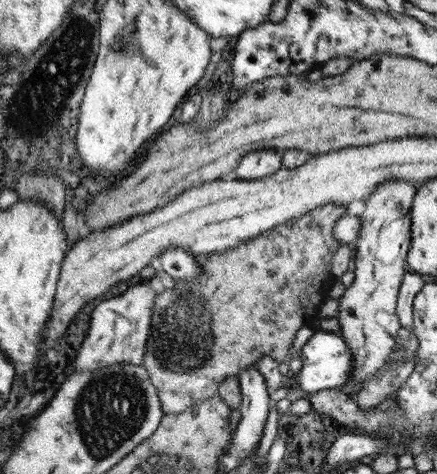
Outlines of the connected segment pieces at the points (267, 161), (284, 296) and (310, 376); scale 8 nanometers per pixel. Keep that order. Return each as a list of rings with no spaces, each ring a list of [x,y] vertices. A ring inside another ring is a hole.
[[[261,149],[243,155],[236,163],[232,177],[251,181],[271,176],[281,166],[281,152],[277,149]]]
[[[324,204],[323,206],[310,210],[307,214],[302,214],[299,218],[288,220],[286,223],[275,225],[265,233],[261,233],[252,239],[247,239],[238,244],[232,250],[222,251],[221,254],[210,254],[209,256],[200,256],[200,274],[191,280],[174,280],[175,285],[172,288],[163,289],[159,294],[155,294],[155,302],[152,308],[150,327],[147,340],[145,341],[144,353],[141,365],[145,367],[148,379],[155,387],[158,393],[160,409],[164,415],[177,414],[183,412],[187,407],[193,407],[202,400],[214,397],[218,390],[218,384],[226,379],[226,376],[238,376],[238,372],[256,364],[259,355],[270,356],[273,360],[288,363],[290,360],[289,348],[297,330],[301,326],[311,325],[315,318],[319,306],[329,297],[330,288],[337,281],[337,278],[330,273],[331,256],[340,244],[332,235],[332,226],[334,222],[345,214],[345,204]]]
[[[313,329],[312,335],[300,348],[300,351],[301,370],[298,374],[298,383],[306,392],[305,398],[323,389],[339,387],[349,380],[350,372],[354,367],[354,360],[352,354],[348,351],[347,343],[339,332]]]

